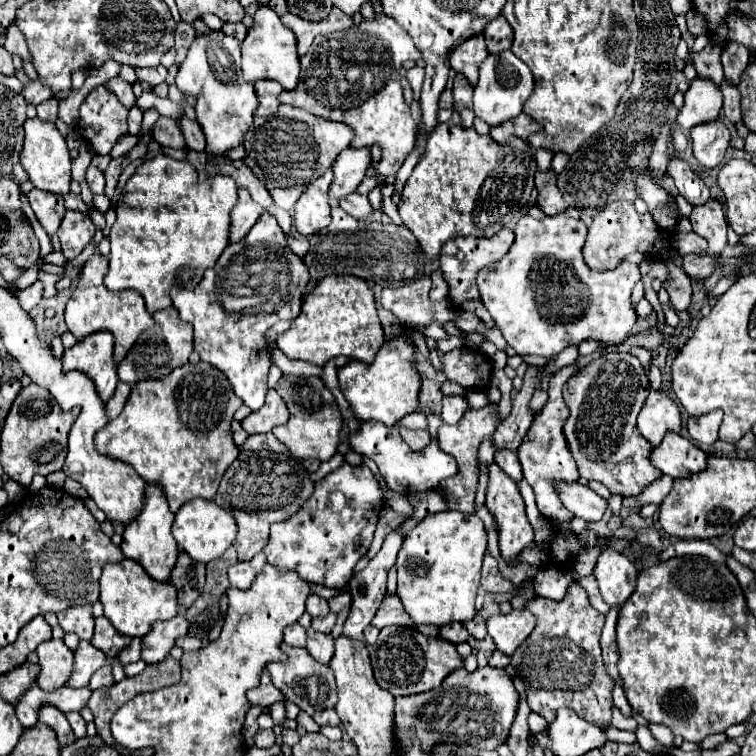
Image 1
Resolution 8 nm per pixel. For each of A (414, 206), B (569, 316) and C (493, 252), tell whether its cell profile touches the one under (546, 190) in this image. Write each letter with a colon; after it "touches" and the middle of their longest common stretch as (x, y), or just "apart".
A: touches (534, 183)
B: touches (555, 215)
C: apart

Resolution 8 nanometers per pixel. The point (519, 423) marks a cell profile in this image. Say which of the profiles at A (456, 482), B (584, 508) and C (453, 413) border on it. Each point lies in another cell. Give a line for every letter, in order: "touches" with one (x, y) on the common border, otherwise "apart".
A: touches (497, 427)
B: apart
C: apart

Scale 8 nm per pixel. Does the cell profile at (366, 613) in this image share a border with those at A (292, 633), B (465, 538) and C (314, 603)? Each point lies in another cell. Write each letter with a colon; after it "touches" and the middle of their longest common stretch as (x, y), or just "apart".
A: apart
B: touches (399, 550)
C: apart

